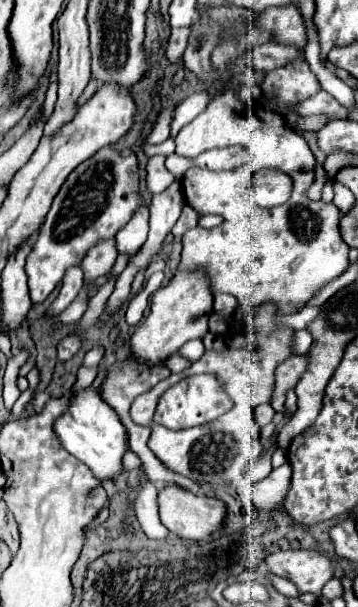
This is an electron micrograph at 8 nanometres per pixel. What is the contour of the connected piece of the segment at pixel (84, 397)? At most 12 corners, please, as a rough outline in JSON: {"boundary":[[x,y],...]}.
{"boundary":[[93,387],[57,419],[61,445],[95,477],[123,473],[125,425]]}

